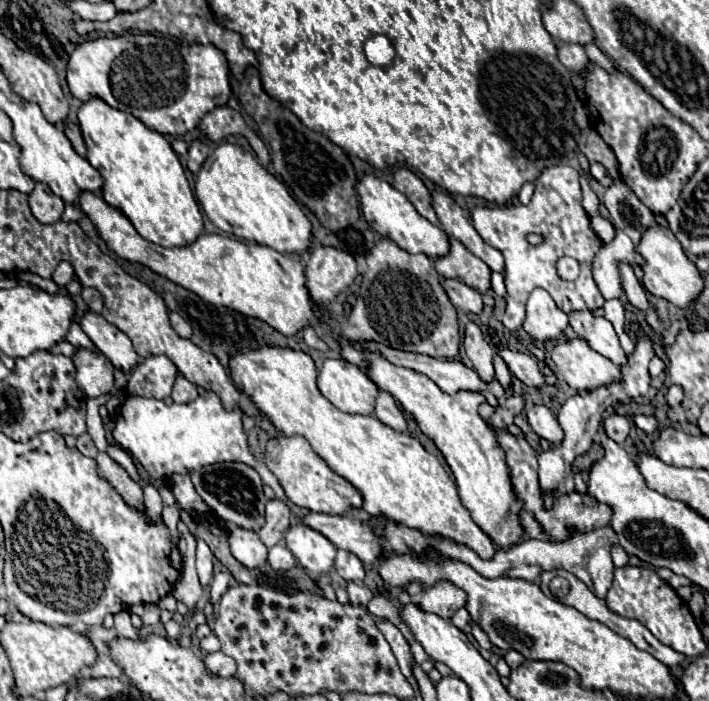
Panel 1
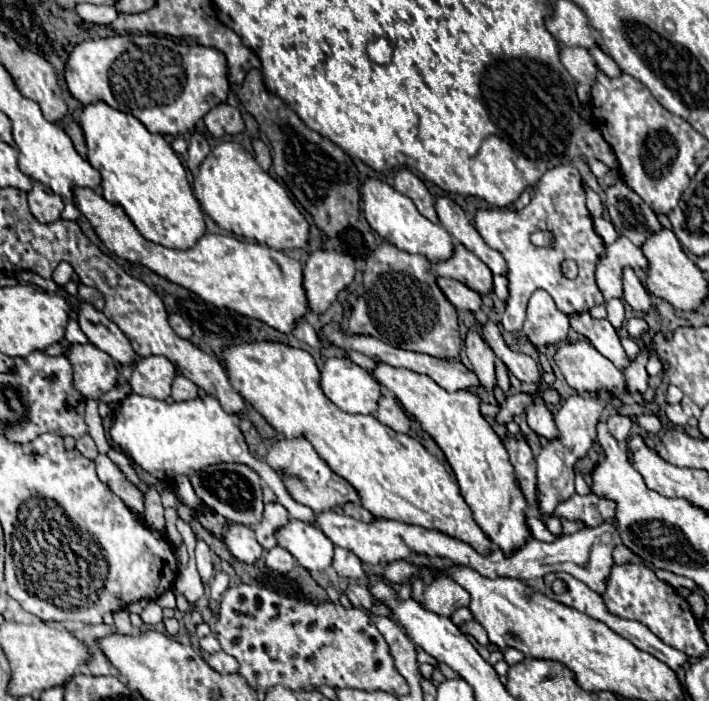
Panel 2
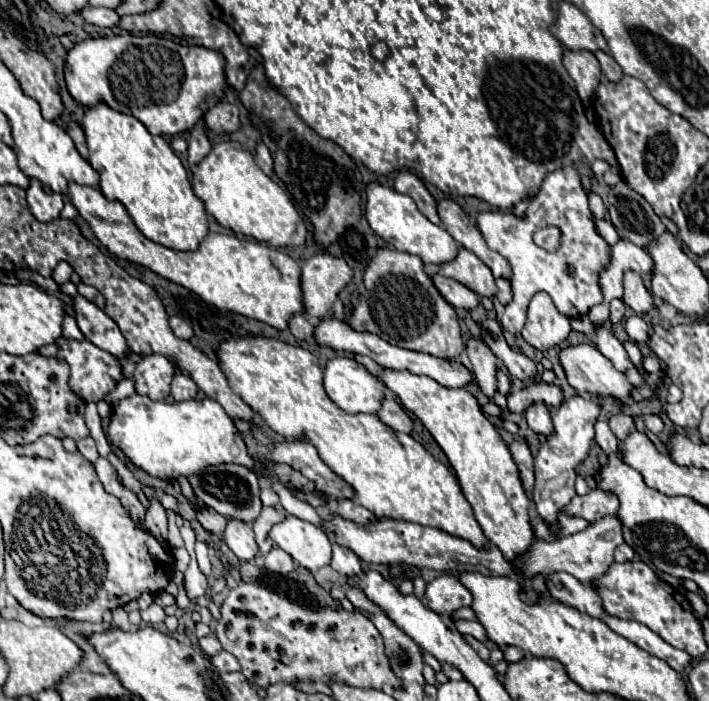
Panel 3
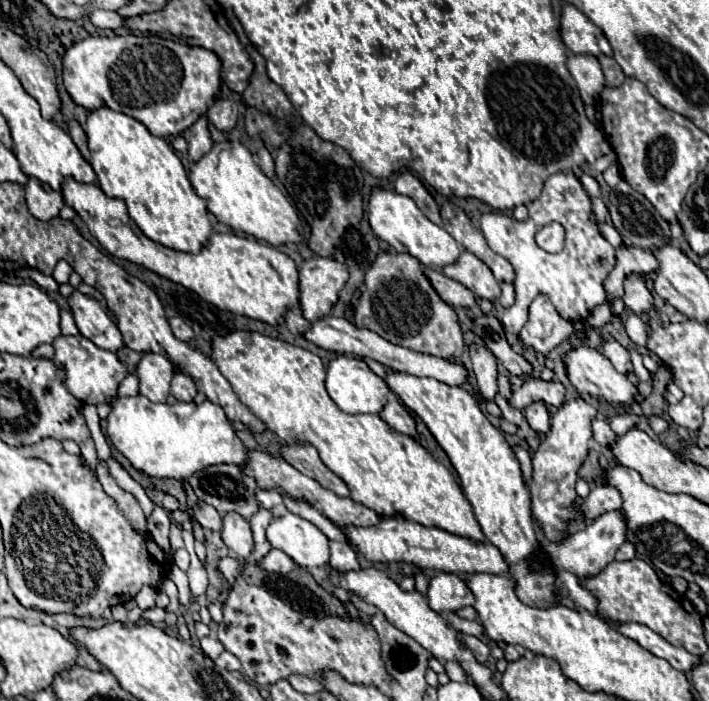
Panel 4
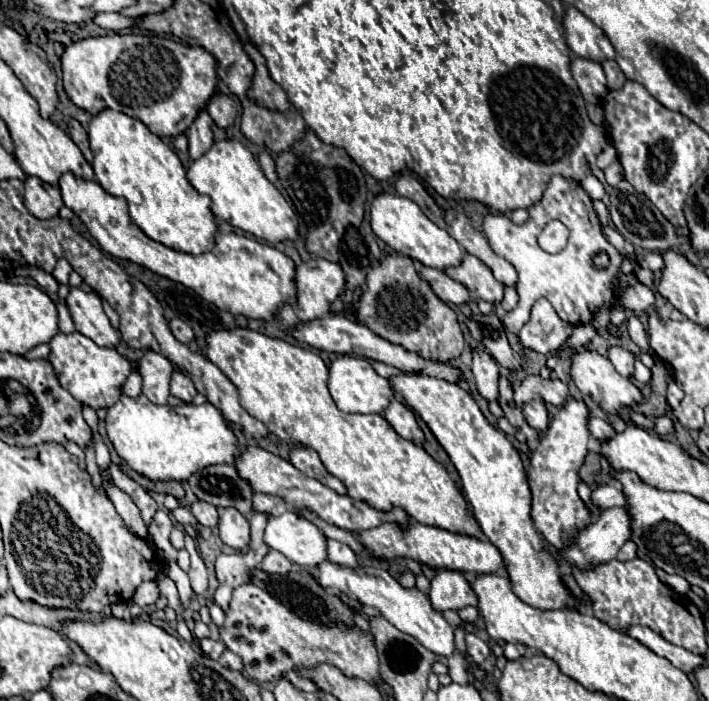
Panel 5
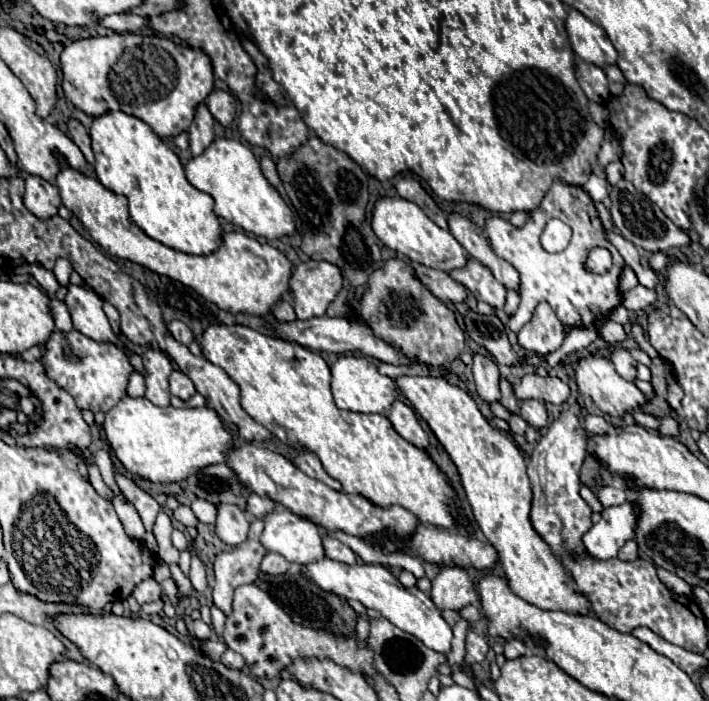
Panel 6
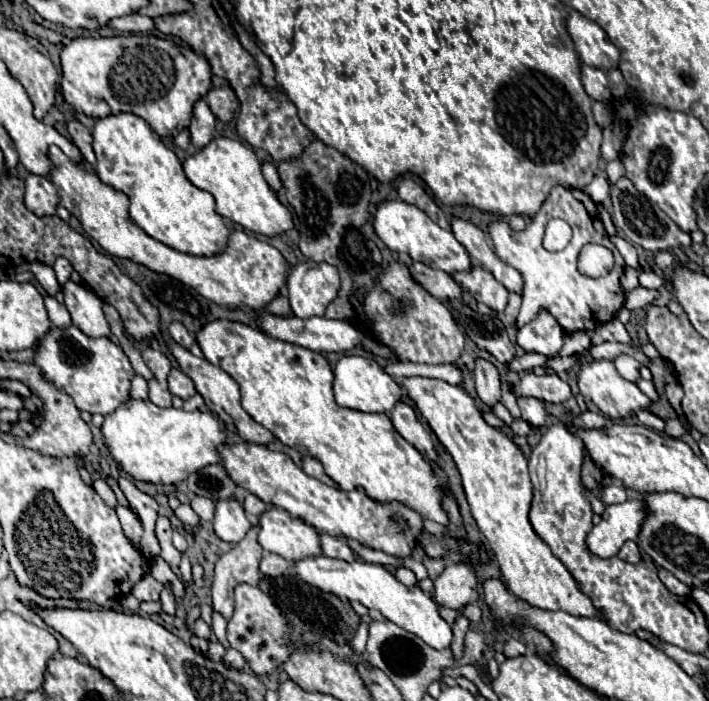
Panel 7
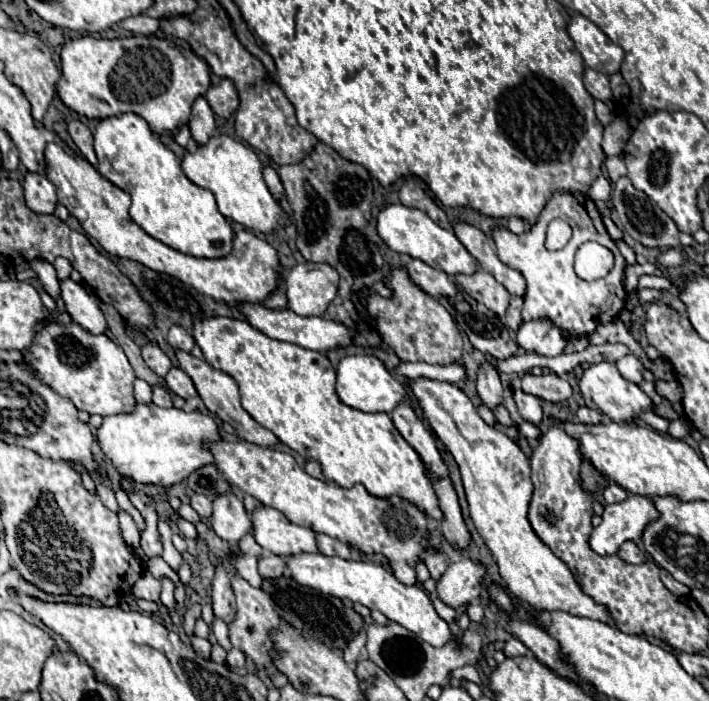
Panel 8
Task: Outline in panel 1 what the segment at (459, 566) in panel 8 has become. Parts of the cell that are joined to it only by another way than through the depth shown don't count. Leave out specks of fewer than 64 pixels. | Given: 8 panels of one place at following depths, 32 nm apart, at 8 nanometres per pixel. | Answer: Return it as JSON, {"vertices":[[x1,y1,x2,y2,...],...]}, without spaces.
{"vertices":[[438,582,422,592,420,608,432,612,444,620,450,620,466,604,466,594,450,582]]}

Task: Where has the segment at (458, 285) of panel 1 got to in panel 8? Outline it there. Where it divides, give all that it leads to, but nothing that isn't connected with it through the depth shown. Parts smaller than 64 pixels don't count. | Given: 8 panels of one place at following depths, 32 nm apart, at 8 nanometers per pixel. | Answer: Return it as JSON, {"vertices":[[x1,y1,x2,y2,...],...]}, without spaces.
{"vertices":[[412,260,406,266,410,280,416,282,424,292,428,292,434,298,454,298,458,294,456,284,452,282,452,278,446,272,440,272,436,268,430,268,428,264,424,264,422,260]]}

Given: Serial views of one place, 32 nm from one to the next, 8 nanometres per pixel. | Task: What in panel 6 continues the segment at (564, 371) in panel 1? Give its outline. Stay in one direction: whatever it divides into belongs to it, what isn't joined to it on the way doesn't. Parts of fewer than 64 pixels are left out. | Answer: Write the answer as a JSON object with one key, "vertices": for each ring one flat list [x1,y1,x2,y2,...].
{"vertices":[[590,354,590,356,584,356,576,362,574,366,574,378,576,378,576,384,578,384,578,390,584,394,584,396,590,396,594,400,594,404,618,418,618,416,624,416,626,412,630,410,636,410,640,408,644,402,646,402,646,396,634,386,634,382,630,380,624,380,616,370,614,370,614,364,608,360,608,358,602,358,602,356,596,356,596,354]]}

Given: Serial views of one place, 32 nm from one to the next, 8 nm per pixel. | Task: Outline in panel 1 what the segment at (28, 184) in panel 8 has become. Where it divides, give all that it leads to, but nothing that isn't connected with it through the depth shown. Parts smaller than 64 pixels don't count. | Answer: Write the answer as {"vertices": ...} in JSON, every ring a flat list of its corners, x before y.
{"vertices":[[38,182,34,192,28,196,28,200,30,200,30,210,38,222,54,224,62,218,64,202,58,196,54,196,46,184]]}

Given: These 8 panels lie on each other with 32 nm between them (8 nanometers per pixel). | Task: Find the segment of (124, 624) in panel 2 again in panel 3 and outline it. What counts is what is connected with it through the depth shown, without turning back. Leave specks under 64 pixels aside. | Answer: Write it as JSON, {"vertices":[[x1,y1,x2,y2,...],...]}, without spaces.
{"vertices":[[116,608,112,614,114,614,114,624,116,624,120,630,124,630,124,632,130,632,130,630,132,630,132,624,130,624,130,620,128,620,128,612,126,612,124,608]]}

